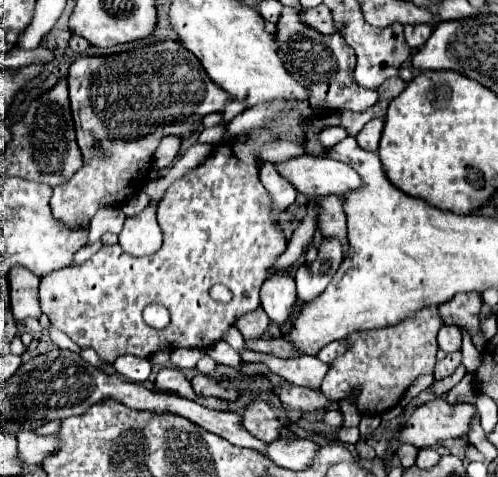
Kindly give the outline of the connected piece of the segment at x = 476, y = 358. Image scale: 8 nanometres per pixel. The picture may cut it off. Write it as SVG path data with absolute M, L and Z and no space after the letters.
M465 340L465 344L463 344L463 366L471 374L477 372L477 368L481 366L481 352L469 340Z

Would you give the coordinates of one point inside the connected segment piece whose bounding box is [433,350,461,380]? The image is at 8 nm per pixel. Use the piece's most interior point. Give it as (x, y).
(446, 367)

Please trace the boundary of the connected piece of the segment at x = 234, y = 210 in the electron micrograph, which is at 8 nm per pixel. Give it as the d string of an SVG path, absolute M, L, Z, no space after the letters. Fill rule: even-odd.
M297 110L277 112L273 118L265 120L257 136L237 136L231 138L231 142L217 144L215 152L201 166L187 170L179 180L175 180L165 190L157 206L157 222L163 230L163 246L155 254L137 258L123 252L119 244L103 244L87 262L43 276L39 284L39 300L43 312L51 320L51 326L63 330L81 348L93 348L105 362L115 362L123 354L149 358L163 348L209 350L221 342L225 332L239 316L259 308L259 288L263 284L263 276L287 246L283 230L277 222L273 222L271 194L259 182L259 152L263 146L277 140L303 144L305 136L301 128L303 118ZM213 284L227 286L233 292L233 300L227 304L211 300L209 288ZM149 304L161 304L169 310L171 324L167 328L155 330L143 322L141 312Z

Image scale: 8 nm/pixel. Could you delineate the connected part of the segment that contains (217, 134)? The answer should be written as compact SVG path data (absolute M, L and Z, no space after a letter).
M219 124L212 128L205 128L198 139L199 143L214 144L219 141L227 130L227 124Z

